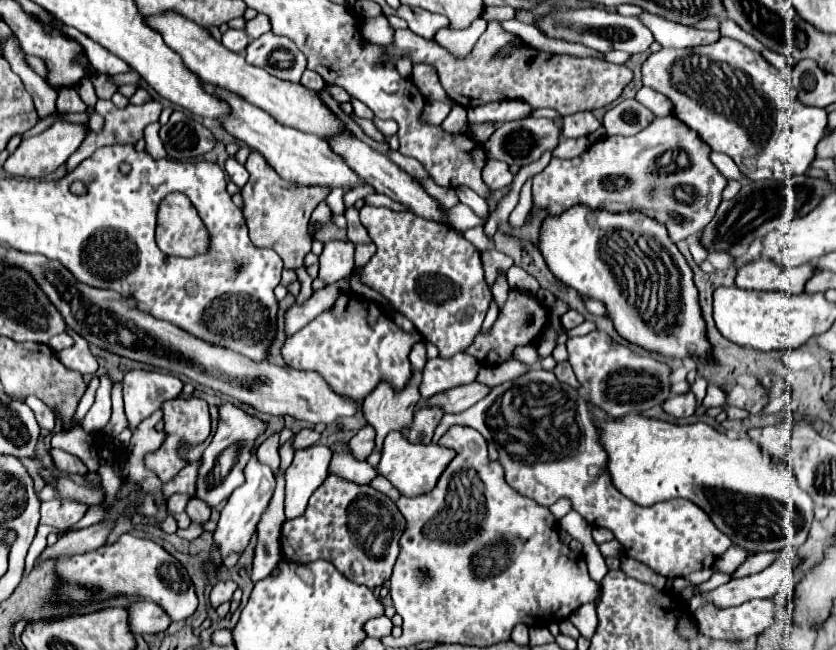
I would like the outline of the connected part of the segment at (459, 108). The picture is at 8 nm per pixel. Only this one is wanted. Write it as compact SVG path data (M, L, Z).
M455 105L446 119L441 123L441 128L452 133L466 133L469 130L467 109L462 105Z

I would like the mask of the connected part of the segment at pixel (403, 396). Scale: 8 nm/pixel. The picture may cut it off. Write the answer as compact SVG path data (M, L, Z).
M412 373L412 379L402 391L392 391L388 383L380 383L362 403L366 423L376 431L376 451L382 451L384 437L390 431L402 431L412 423L414 407L420 401L418 393L420 373Z

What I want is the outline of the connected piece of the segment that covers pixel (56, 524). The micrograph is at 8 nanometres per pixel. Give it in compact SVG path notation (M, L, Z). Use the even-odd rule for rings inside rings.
M44 501L40 507L40 523L42 525L50 525L54 529L68 529L70 525L74 525L78 519L82 519L86 513L86 505L84 503L76 503L76 501Z

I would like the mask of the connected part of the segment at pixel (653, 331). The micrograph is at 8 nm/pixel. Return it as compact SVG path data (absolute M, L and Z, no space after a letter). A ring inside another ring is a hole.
M570 207L564 215L556 219L548 217L544 221L538 249L544 255L550 271L562 283L576 289L582 297L590 297L604 303L606 313L614 323L614 329L628 343L674 359L696 355L698 359L708 361L708 355L712 355L712 343L708 341L708 335L704 331L706 321L698 305L698 289L692 281L692 269L682 257L682 253L676 249L676 245L668 239L664 227L660 227L660 223L656 223L654 219L648 219L640 213L612 215L608 211L592 211L588 207ZM664 275L668 279L668 303L650 303L650 297L662 283Z

